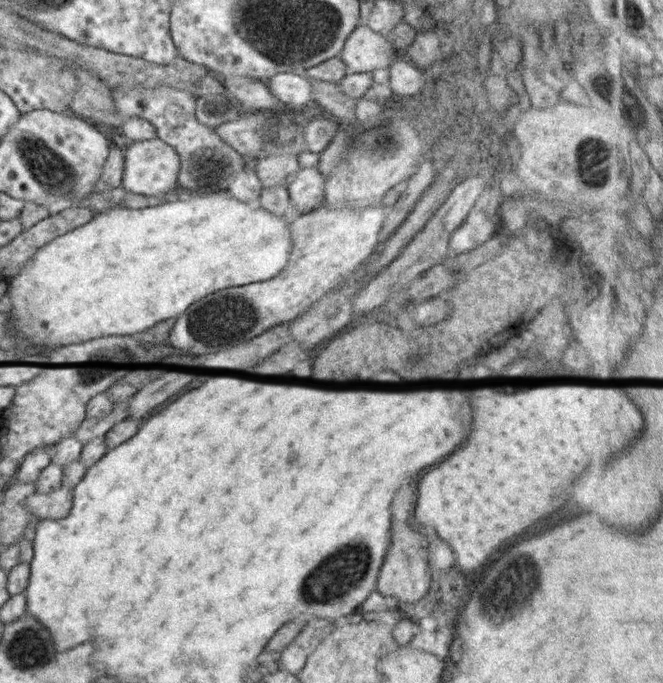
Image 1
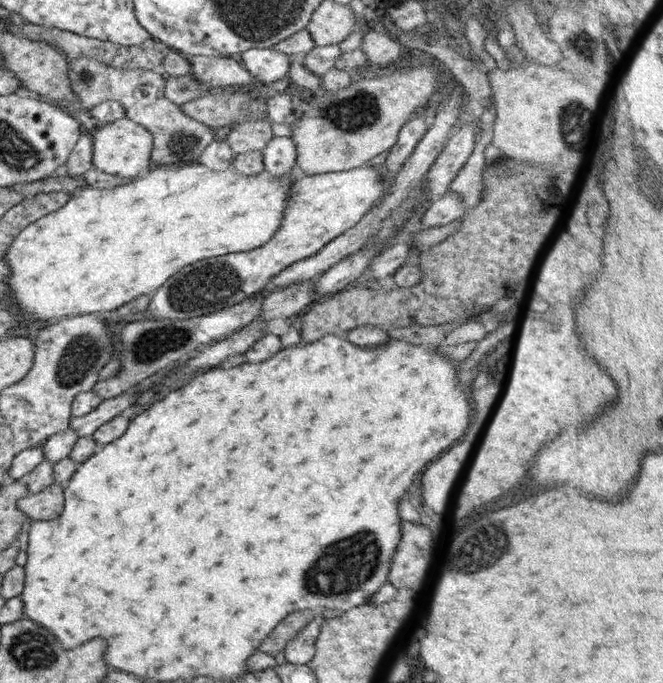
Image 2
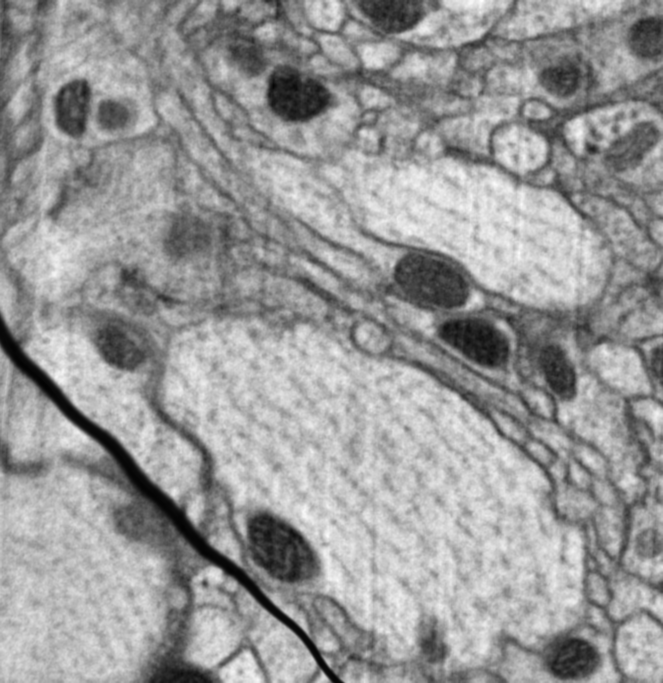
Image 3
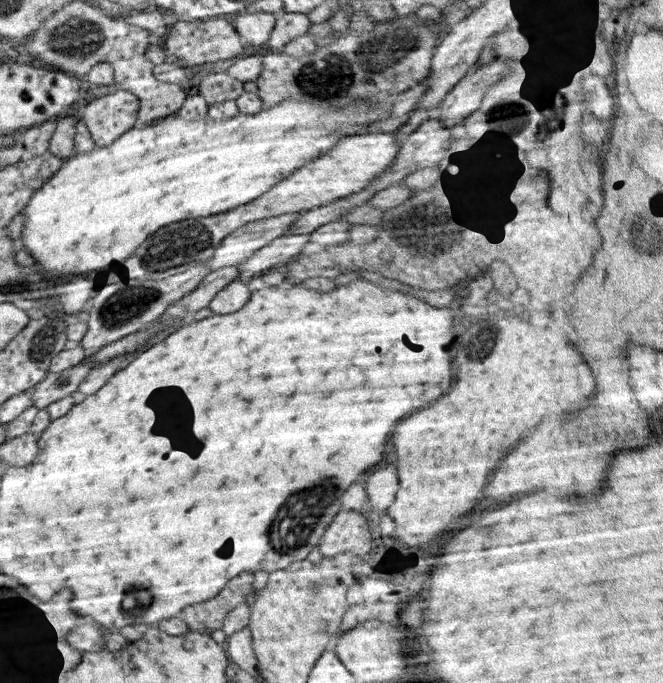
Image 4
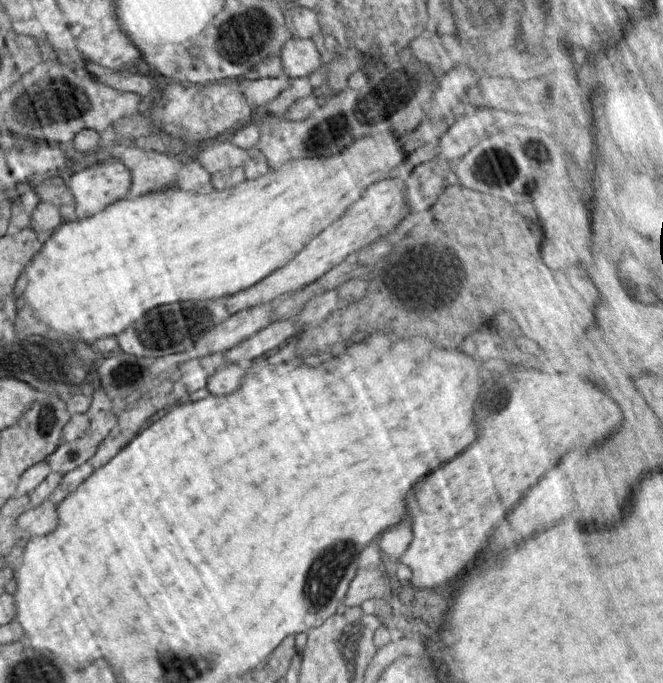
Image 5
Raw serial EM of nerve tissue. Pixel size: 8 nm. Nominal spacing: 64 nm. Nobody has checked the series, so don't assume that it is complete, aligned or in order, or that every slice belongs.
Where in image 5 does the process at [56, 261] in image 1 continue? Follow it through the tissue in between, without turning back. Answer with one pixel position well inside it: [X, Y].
[96, 275]

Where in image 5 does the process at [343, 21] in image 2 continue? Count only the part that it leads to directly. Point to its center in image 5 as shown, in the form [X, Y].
[298, 56]

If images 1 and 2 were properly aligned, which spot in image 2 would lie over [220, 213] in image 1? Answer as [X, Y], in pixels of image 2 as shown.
[194, 186]

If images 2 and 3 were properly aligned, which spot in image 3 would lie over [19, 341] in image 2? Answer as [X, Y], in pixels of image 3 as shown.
[611, 344]

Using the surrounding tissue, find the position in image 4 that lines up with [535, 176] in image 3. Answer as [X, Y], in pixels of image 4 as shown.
[95, 141]

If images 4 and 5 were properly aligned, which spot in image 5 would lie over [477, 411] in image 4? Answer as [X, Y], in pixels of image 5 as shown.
[497, 460]

